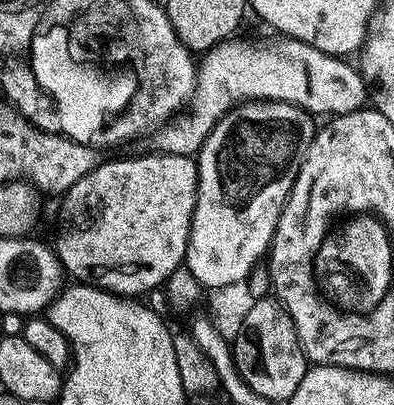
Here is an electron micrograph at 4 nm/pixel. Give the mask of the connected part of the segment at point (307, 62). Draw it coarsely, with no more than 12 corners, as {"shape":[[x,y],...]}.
{"shape":[[232,37],[202,52],[156,152],[194,156],[236,101],[360,110],[368,84],[308,43]]}

